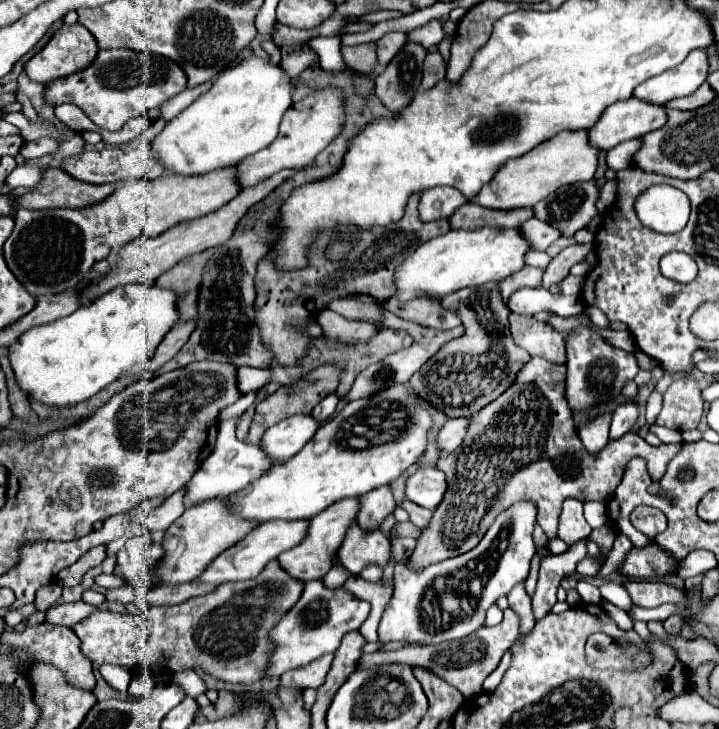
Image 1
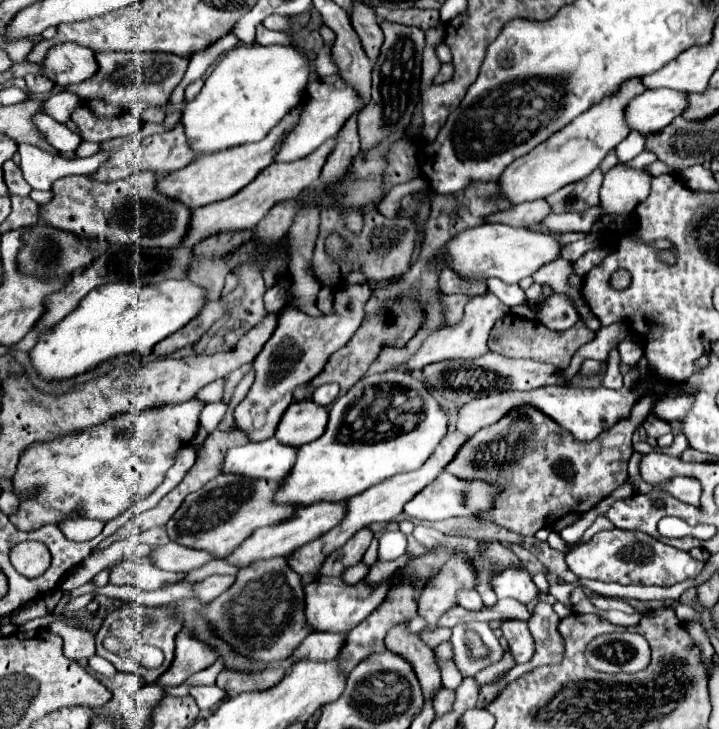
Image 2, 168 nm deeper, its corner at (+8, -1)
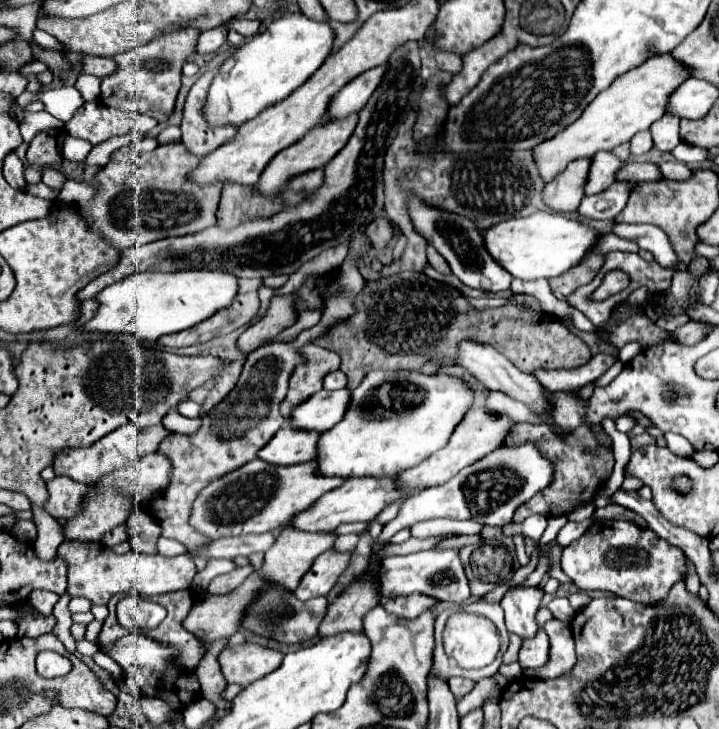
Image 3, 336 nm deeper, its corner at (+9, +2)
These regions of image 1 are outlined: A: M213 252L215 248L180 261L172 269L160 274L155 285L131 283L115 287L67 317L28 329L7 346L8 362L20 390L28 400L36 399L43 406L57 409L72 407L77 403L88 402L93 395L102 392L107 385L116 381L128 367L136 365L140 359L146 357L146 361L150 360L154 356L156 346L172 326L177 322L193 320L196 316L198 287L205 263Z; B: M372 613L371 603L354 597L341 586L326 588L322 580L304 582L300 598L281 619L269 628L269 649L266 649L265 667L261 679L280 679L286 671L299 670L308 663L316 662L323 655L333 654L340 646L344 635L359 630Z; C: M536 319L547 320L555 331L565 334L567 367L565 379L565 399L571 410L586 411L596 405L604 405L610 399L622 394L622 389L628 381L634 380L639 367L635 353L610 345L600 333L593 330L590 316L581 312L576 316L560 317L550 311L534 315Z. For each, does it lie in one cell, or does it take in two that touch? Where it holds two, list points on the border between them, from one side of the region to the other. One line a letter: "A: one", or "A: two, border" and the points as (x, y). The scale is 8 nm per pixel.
A: two, border (155, 284), (161, 288), (166, 288), (174, 295), (177, 321)
B: one
C: one

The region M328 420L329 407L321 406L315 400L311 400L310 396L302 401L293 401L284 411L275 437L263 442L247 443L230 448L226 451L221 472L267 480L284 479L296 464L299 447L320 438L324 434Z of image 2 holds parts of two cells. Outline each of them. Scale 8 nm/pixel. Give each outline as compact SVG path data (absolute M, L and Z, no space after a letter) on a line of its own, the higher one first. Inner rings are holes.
M310 396L302 401L293 401L282 415L275 432L276 440L299 448L320 438L328 420L329 407L321 406Z
M276 437L235 446L226 451L221 472L281 480L290 474L296 464L298 450L295 446L281 443Z

